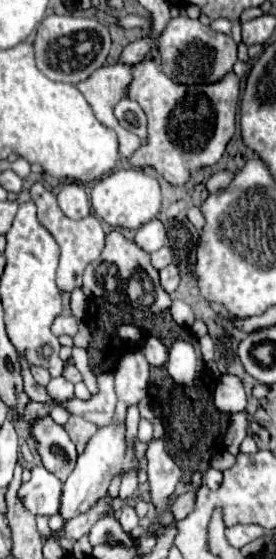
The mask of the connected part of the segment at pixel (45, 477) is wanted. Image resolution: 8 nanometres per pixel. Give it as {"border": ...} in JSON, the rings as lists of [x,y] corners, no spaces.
{"border":[[[40,465],[32,469],[32,479],[18,489],[18,499],[32,515],[56,515],[60,511],[60,497],[62,483]]]}

